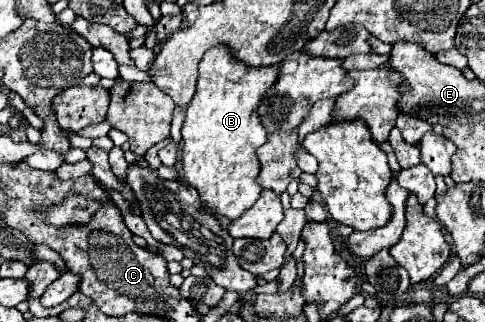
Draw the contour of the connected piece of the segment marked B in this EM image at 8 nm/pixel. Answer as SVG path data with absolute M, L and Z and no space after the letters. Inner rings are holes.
M212 47L200 61L198 67L198 85L196 85L196 93L186 109L186 119L184 119L184 127L182 127L182 171L184 175L178 177L178 183L196 187L200 193L200 201L202 201L202 211L210 213L210 215L222 215L230 221L238 219L246 209L250 209L256 199L262 193L262 185L258 183L258 175L260 175L260 159L256 155L256 149L260 145L264 145L266 141L266 131L256 115L256 107L262 99L262 95L266 93L266 89L270 89L278 77L278 65L270 65L270 67L246 67L244 63L236 61L232 57L230 51L226 51L226 47Z

